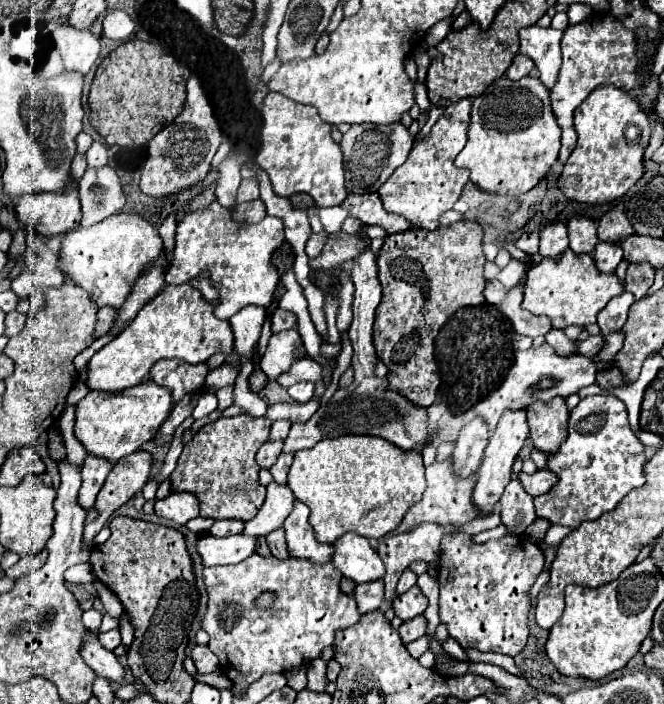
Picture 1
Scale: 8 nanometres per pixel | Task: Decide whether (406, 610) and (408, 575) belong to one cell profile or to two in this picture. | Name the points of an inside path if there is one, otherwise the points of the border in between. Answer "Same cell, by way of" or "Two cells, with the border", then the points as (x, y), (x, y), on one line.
Two cells, with the border (394, 598), (404, 595), (407, 591), (409, 591), (409, 589), (411, 589), (411, 587), (414, 587), (416, 584)

